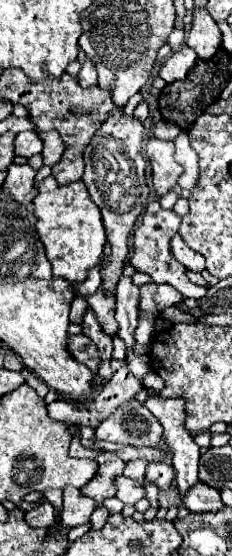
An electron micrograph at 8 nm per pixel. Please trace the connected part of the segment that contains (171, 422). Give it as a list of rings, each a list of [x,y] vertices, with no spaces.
[[[151,396],[145,400],[145,408],[163,424],[165,444],[173,456],[173,468],[177,474],[177,488],[185,496],[197,478],[199,446],[193,442],[191,432],[185,428],[185,402],[183,398],[159,398]]]

